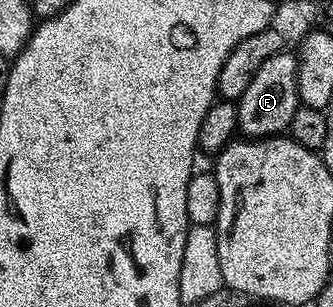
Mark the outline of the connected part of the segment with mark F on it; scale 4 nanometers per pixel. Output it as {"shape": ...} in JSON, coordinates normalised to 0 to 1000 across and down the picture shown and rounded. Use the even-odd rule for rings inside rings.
{"shape":[[[853,163],[796,189],[784,228],[760,241],[760,267],[724,306],[712,332],[718,358],[718,430],[742,450],[799,450],[859,433],[874,414],[874,388],[904,349],[892,293],[892,228],[898,202],[883,166]]]}

